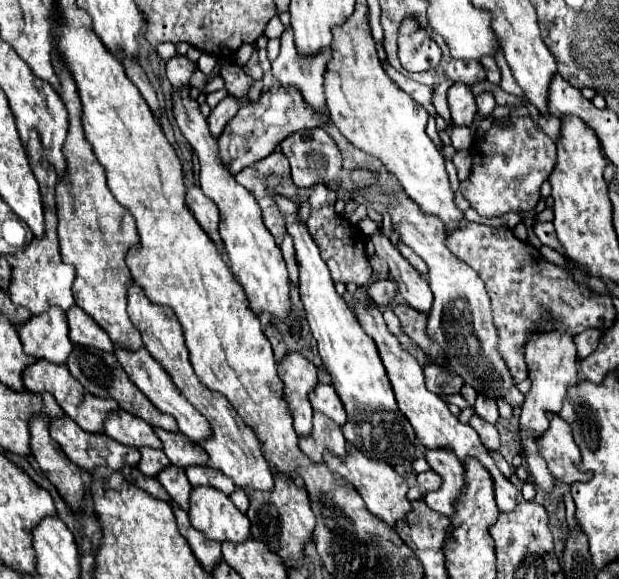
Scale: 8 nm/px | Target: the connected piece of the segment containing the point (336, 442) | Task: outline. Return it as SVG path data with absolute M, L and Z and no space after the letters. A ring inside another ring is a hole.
M314 413L314 431L310 437L300 437L300 449L302 453L314 461L324 463L324 453L330 451L332 455L344 459L346 457L346 439L342 435L342 429L336 425L330 425L322 413Z

